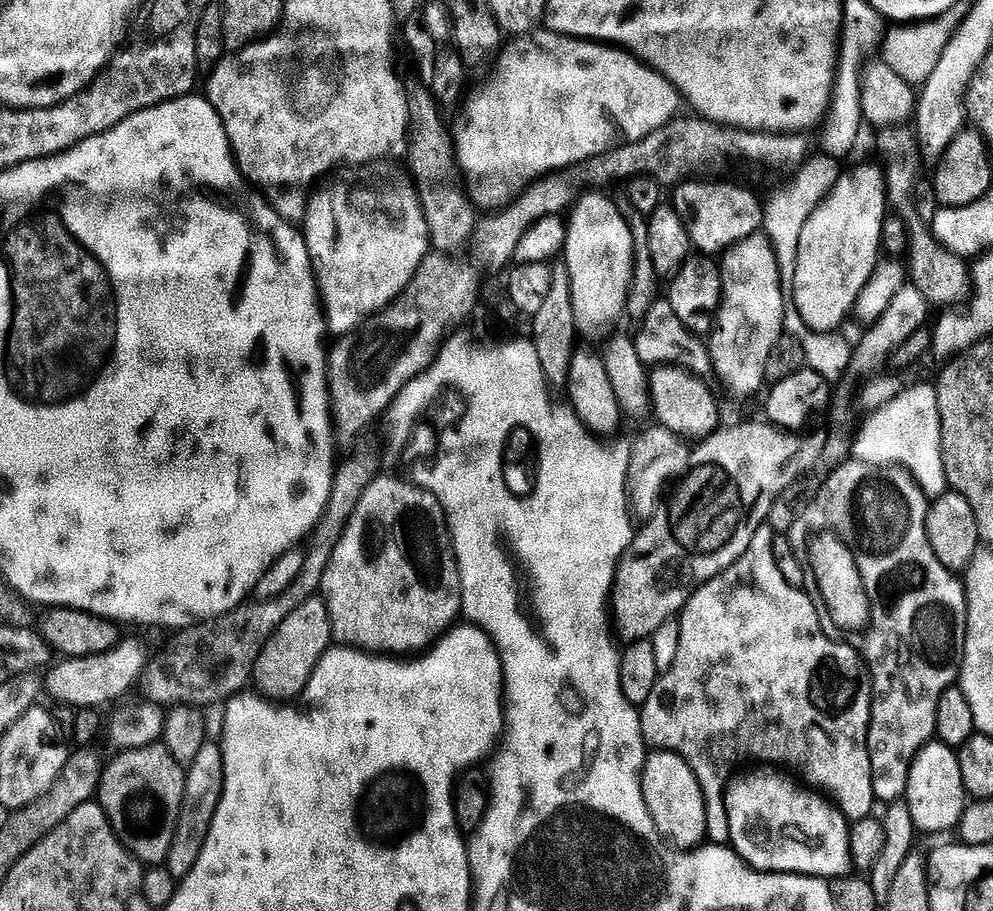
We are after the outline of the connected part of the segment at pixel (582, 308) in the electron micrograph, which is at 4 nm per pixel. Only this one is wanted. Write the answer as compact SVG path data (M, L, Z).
M585 194L576 201L567 217L568 237L562 253L563 267L568 273L568 281L572 287L572 305L577 329L584 332L600 332L608 328L624 312L624 307L630 304L630 289L632 287L632 236L628 228L625 213L616 209L612 200L607 200L604 194Z

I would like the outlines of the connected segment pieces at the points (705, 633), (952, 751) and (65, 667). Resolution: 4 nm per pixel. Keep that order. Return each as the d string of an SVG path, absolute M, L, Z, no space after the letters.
M761 526L754 534L746 554L737 556L736 561L725 572L713 575L711 577L713 580L705 579L697 587L696 591L688 597L688 604L678 617L680 637L678 638L677 657L674 658L673 665L670 666L668 671L665 671L657 679L650 698L646 698L646 702L639 709L640 730L644 734L645 745L661 752L678 754L688 763L690 770L694 770L706 801L706 814L708 815L707 839L713 844L727 845L729 843L728 830L722 830L722 826L718 826L720 822L714 822L714 796L716 796L718 790L727 792L728 785L737 771L735 768L739 764L746 763L747 760L757 760L760 763L757 765L760 766L779 766L781 769L795 774L805 785L827 794L831 803L835 804L840 809L841 814L850 822L873 815L872 804L877 803L874 786L872 785L870 754L868 753L868 723L872 717L872 709L870 707L869 693L866 691L865 685L864 688L860 685L862 661L856 649L851 648L848 644L839 644L839 642L831 640L824 633L810 598L803 590L788 585L784 580L782 572L776 565L776 558L772 549L773 537L774 533L771 527Z
M933 742L916 755L908 775L906 803L917 833L948 832L959 825L966 807L966 793L957 749Z
M121 639L115 648L106 654L86 658L64 658L47 673L48 692L60 704L73 704L73 709L95 708L108 704L137 685L138 679L148 667L150 652L136 640Z

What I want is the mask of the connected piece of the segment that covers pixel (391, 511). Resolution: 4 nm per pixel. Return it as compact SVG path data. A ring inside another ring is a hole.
M381 474L366 494L362 494L362 502L358 502L358 510L354 510L320 583L335 643L365 654L391 654L404 658L409 654L423 653L431 649L462 616L460 594L452 594L454 598L448 596L448 602L442 594L432 594L434 588L458 580L456 554L452 550L444 509L433 492L405 480Z

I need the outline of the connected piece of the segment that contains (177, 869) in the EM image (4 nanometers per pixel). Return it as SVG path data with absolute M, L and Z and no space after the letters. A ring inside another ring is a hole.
M204 743L202 750L198 750L194 762L187 765L184 773L182 810L178 818L174 842L170 846L170 854L166 861L170 874L177 882L185 880L190 870L194 870L224 793L224 750L219 743L212 743Z

